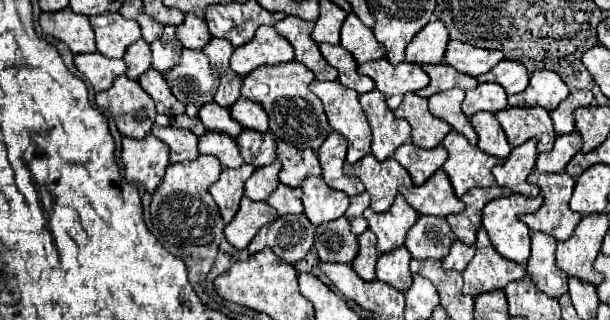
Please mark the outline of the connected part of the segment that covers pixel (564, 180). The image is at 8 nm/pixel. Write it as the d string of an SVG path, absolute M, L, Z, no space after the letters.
M537 172L535 184L541 188L543 204L537 212L523 214L521 220L533 232L547 232L553 234L557 240L567 240L581 220L581 214L569 210L569 198L575 180L565 172L561 174Z

